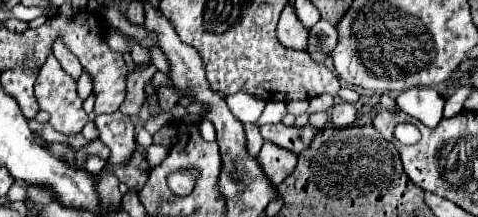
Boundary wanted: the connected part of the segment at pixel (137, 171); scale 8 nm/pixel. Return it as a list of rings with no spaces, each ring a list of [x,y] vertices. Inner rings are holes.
[[[134,152],[130,164],[122,164],[122,166],[114,166],[114,174],[120,178],[120,182],[124,182],[132,192],[140,192],[140,188],[146,184],[148,174],[150,174],[150,166],[146,162],[146,158],[140,152]]]

